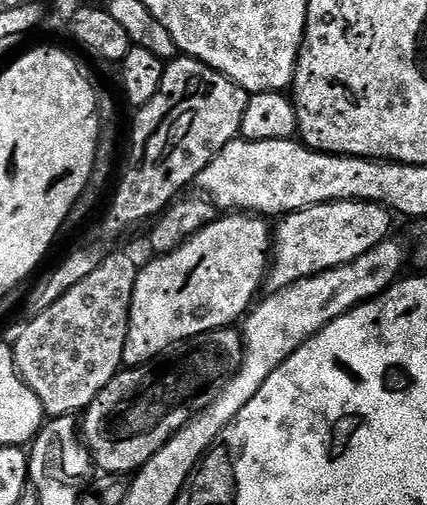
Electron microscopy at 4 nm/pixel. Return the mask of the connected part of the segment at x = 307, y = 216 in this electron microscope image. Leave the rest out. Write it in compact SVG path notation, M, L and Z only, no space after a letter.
M339 200L287 213L274 228L267 287L269 284L272 292L280 292L302 278L322 274L366 254L366 250L374 250L374 246L389 239L392 220L393 213L387 208L361 200Z

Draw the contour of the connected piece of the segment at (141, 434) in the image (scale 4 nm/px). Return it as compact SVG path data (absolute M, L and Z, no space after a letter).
M229 326L198 334L169 348L161 356L140 368L124 368L94 398L82 416L82 439L92 456L93 465L104 474L135 474L178 430L182 430L206 406L222 394L222 390L238 374L244 357L244 338L235 327Z

